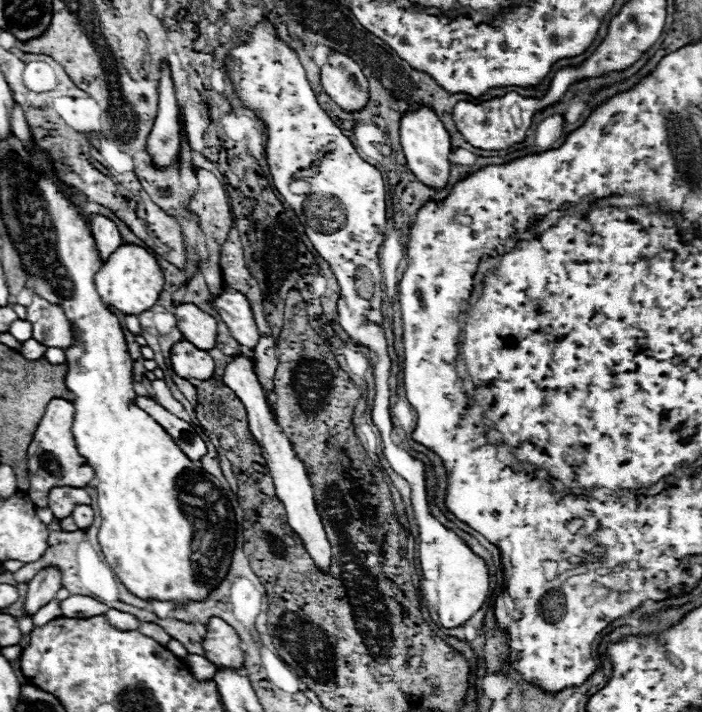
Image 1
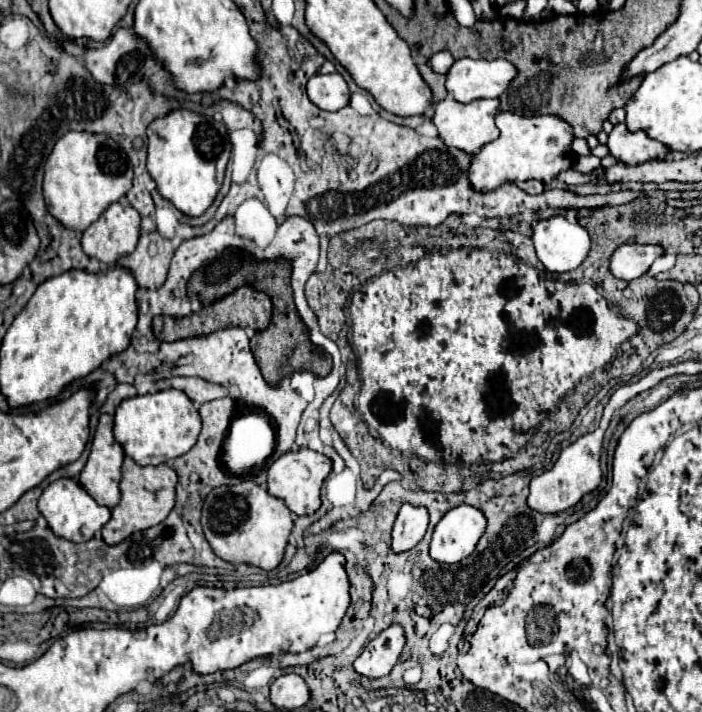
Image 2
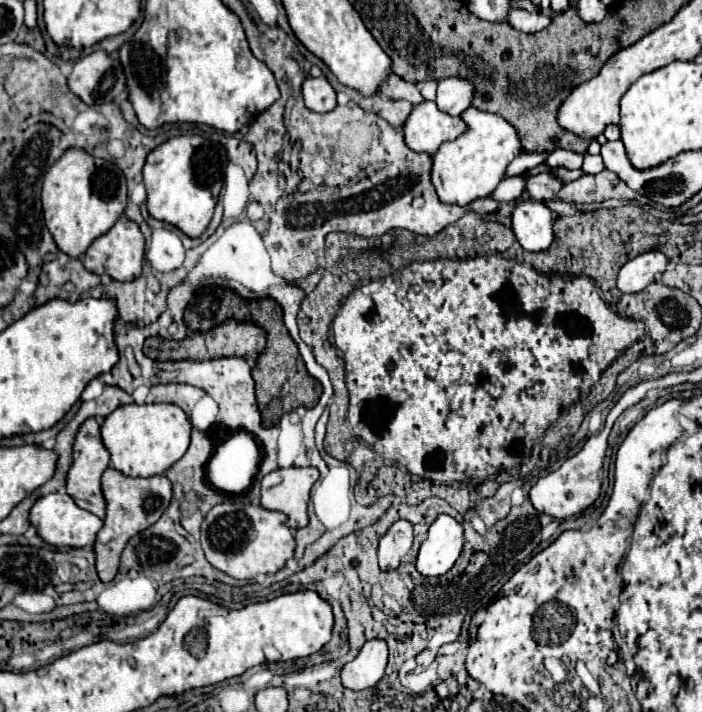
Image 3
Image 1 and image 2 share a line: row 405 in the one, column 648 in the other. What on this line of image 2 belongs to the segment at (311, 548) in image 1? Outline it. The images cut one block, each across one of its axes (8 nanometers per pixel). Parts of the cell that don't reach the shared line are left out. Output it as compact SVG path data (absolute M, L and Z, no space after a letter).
M622 244L610 256L610 272L620 280L634 280L648 272L652 262L664 254L662 246L656 244Z

